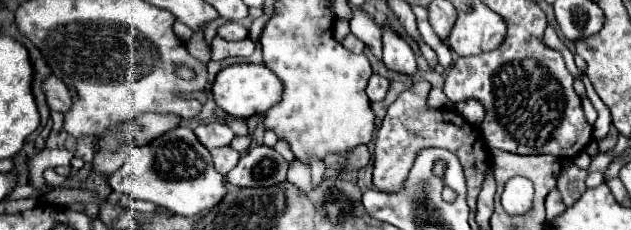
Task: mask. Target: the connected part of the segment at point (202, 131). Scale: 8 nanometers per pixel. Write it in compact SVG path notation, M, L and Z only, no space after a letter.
M202 123L194 129L194 133L208 149L230 145L234 139L234 133L226 123Z

